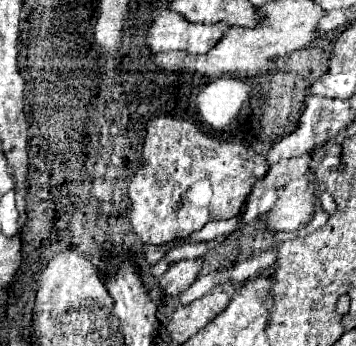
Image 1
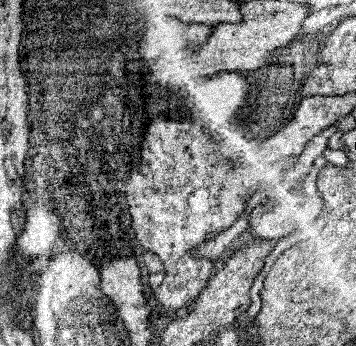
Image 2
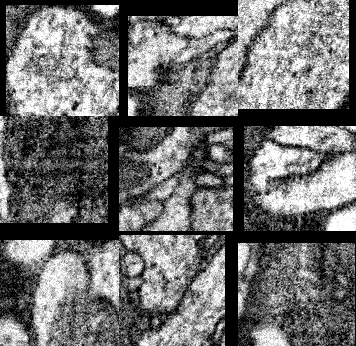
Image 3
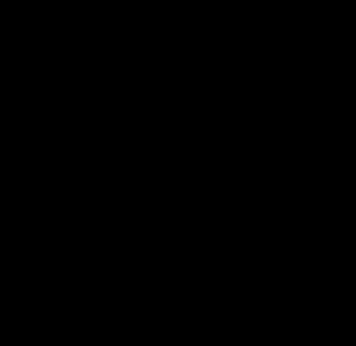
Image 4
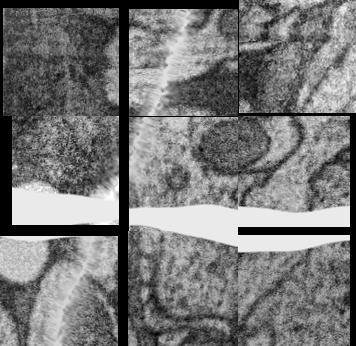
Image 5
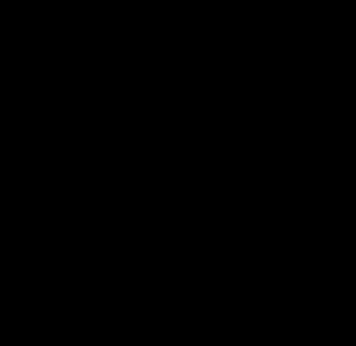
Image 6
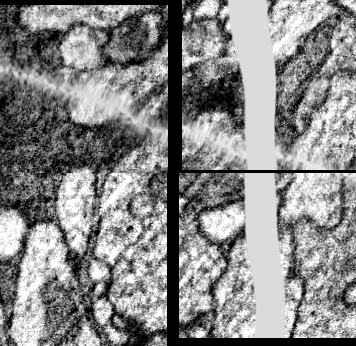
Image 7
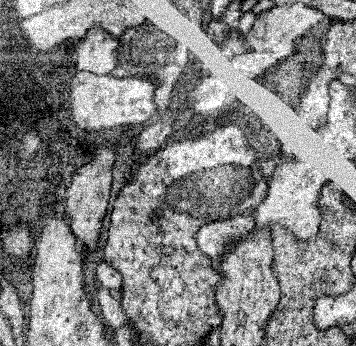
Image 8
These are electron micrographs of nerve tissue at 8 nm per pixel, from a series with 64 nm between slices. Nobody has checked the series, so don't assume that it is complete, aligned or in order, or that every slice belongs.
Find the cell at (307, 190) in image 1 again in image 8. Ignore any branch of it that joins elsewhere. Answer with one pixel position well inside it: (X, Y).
(213, 238)

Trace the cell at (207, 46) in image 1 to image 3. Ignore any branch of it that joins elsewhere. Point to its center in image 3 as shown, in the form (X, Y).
(270, 161)

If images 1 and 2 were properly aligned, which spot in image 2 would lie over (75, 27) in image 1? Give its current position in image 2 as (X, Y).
(78, 32)

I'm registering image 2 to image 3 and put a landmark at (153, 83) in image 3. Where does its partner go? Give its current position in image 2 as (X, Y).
(260, 62)

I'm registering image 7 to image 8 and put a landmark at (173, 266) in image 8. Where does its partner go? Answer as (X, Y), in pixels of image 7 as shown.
(159, 259)

